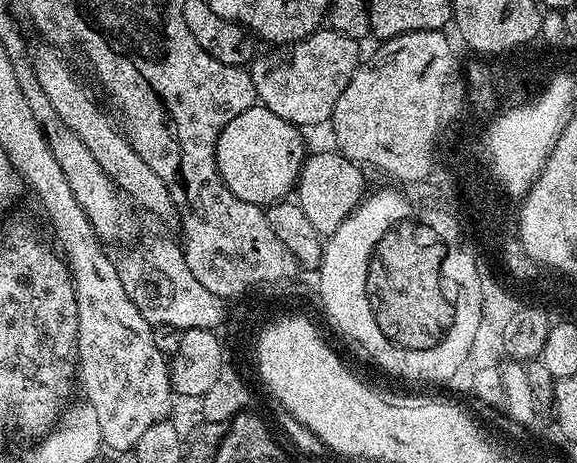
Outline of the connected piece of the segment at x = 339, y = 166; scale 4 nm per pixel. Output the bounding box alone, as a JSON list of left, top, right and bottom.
[295,149,366,236]

